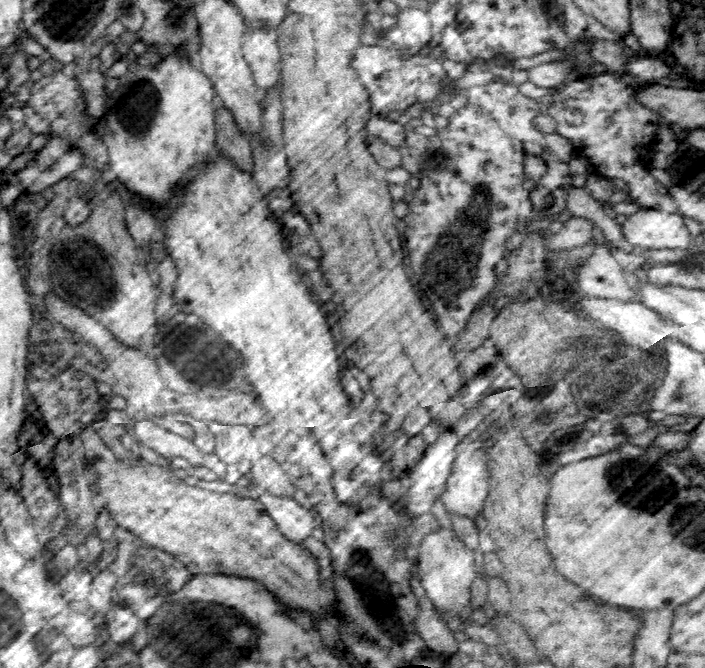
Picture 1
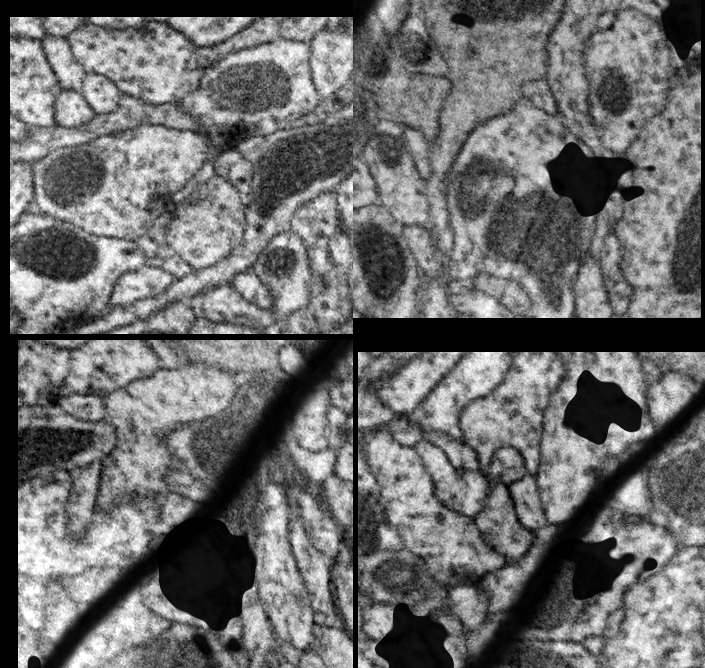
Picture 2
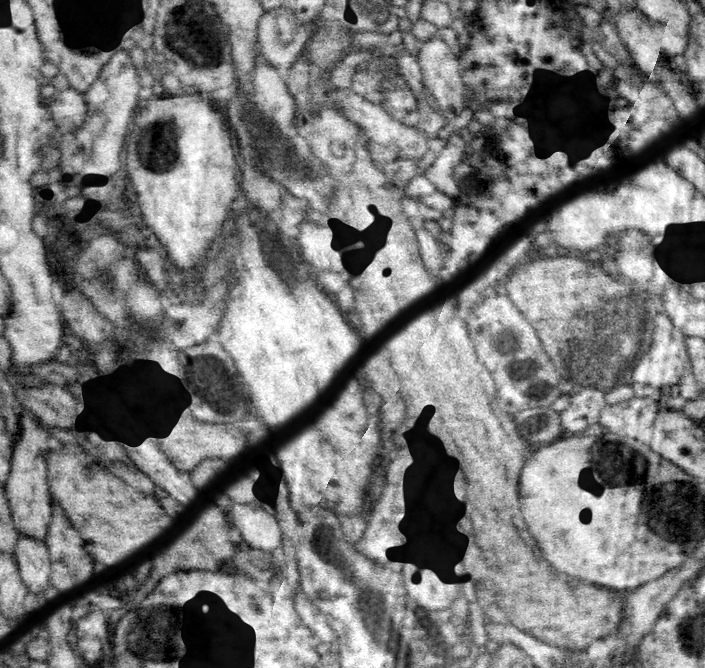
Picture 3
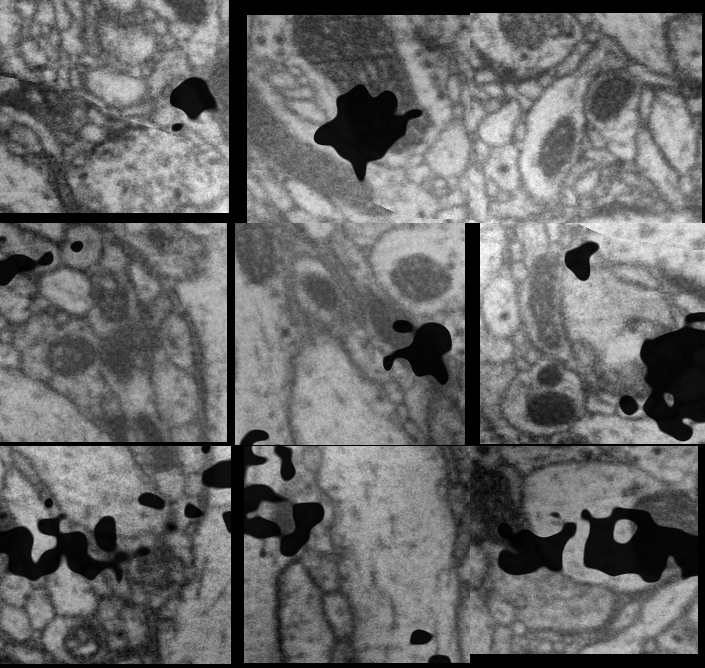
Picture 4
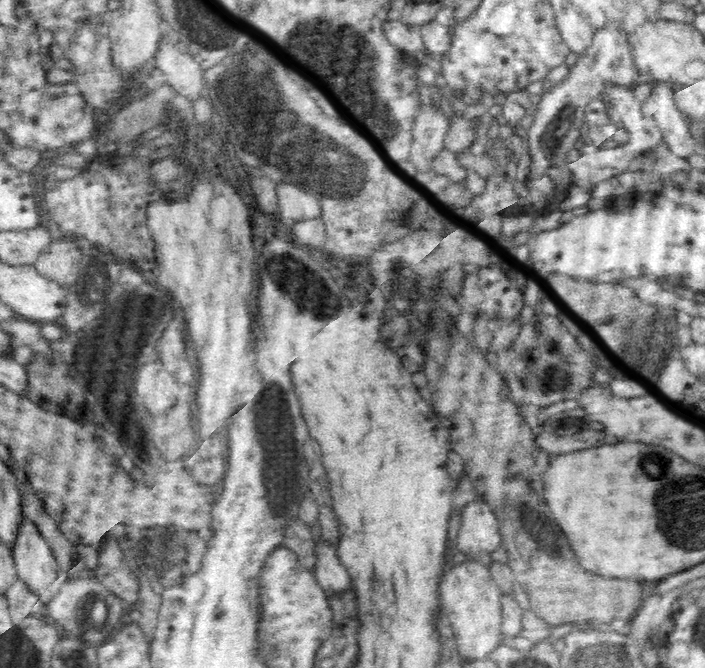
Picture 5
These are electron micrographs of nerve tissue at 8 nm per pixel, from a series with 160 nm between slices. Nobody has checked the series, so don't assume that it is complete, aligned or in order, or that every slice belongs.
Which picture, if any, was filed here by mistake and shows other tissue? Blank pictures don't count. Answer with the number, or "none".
2

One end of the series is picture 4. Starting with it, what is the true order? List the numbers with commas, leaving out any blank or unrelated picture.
4, 5, 3, 1

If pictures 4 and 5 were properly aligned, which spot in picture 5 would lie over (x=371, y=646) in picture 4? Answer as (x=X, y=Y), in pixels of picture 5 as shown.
(x=369, y=630)

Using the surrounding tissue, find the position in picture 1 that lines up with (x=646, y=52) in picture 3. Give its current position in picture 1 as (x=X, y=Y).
(x=616, y=21)

